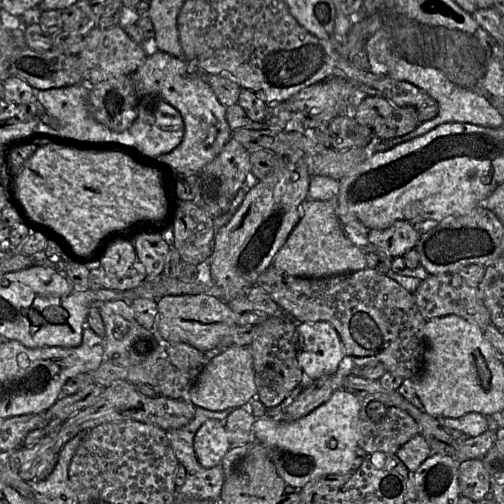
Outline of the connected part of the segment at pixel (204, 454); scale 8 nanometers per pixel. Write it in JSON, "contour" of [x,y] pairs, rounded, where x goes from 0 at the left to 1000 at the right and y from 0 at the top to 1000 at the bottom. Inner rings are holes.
{"contour":[[[429,831],[407,835],[385,865],[383,887],[399,925],[423,929],[437,923],[458,889],[442,837]]]}

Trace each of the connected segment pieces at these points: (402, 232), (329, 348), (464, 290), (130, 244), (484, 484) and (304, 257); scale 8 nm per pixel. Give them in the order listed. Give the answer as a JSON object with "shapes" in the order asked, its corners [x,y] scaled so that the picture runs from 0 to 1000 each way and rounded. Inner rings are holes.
{"shapes":[[[[786,438],[764,454],[736,454],[728,476],[780,510],[800,508],[823,492],[835,462],[808,438]]],[[[649,637],[589,639],[589,714],[613,754],[669,736],[685,710],[671,659]]],[[[873,542],[851,546],[835,560],[831,569],[819,581],[833,621],[845,635],[887,625],[907,625],[929,639],[946,643],[952,653],[958,655],[964,647],[974,643],[974,633],[968,613],[950,589],[946,569],[929,565],[901,569],[895,563],[895,544],[897,542]]],[[[242,472],[228,480],[200,514],[202,571],[250,577],[274,569],[290,554],[290,538],[276,518],[268,474]]],[[[954,911],[911,917],[911,974],[917,986],[940,996],[972,986],[976,956]]],[[[627,395],[599,403],[595,437],[542,512],[540,528],[573,546],[607,552],[643,552],[728,532],[716,490],[687,468],[661,407]]]]}

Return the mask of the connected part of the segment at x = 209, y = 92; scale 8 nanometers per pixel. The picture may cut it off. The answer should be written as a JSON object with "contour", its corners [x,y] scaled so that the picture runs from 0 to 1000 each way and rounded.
{"contour":[[[312,99],[292,111],[288,123],[258,153],[274,198],[288,188],[315,188],[361,228],[365,270],[359,284],[339,302],[310,310],[339,337],[353,343],[395,343],[460,272],[462,260],[448,238],[450,212],[435,202],[407,149],[385,123]]]}

